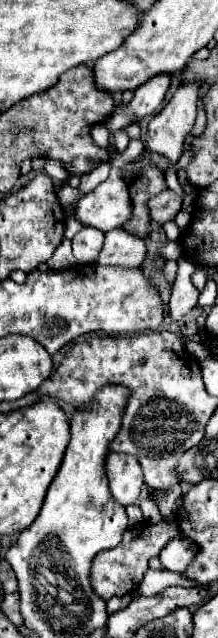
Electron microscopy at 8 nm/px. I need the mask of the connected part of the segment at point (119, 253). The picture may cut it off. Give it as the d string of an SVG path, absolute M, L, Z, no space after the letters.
M110 230L106 232L104 248L96 258L96 264L102 266L124 266L136 268L142 264L146 256L146 246L142 238L126 232L126 230Z

